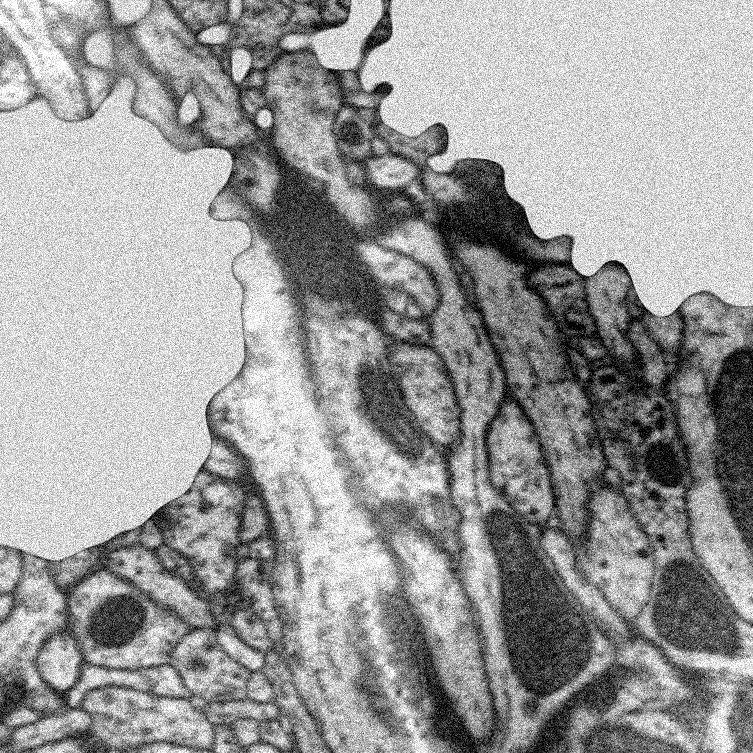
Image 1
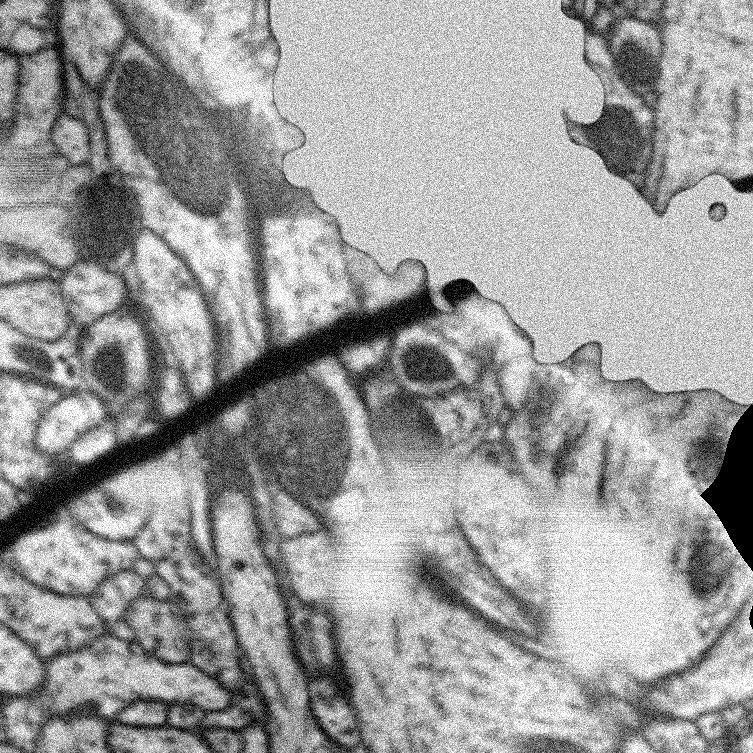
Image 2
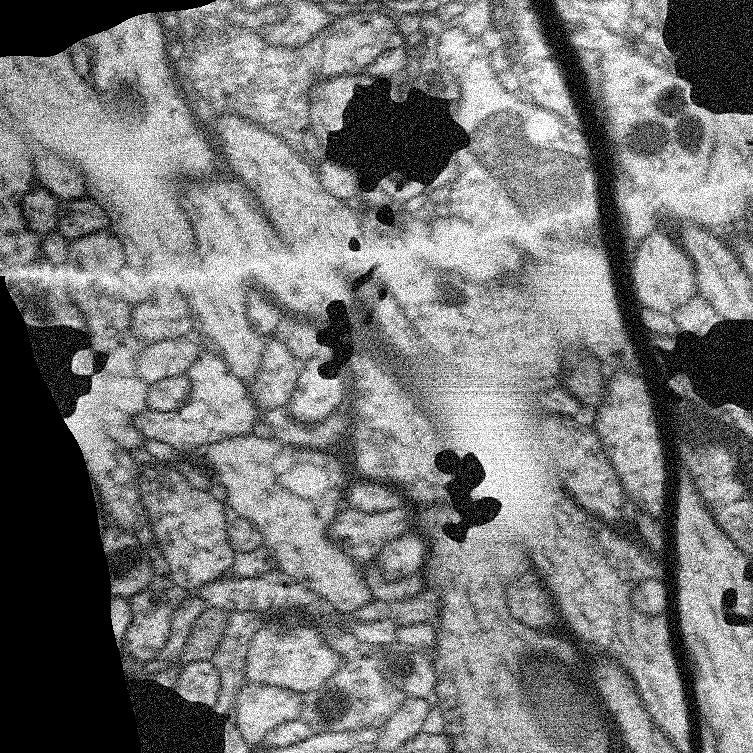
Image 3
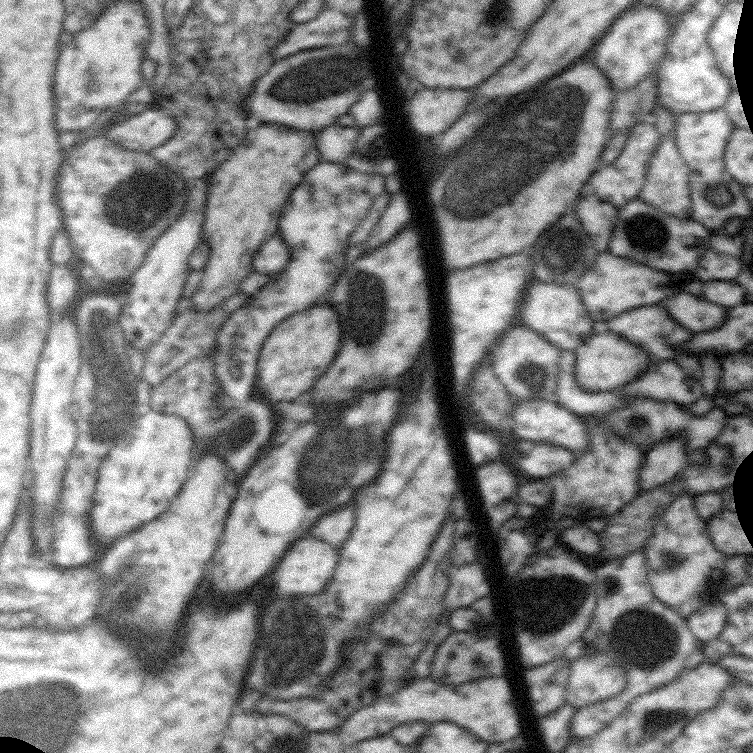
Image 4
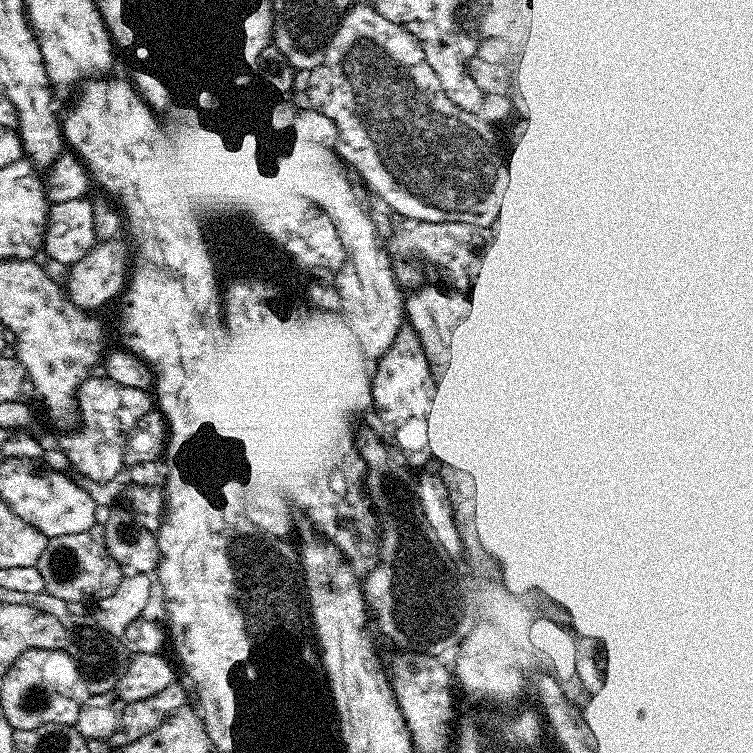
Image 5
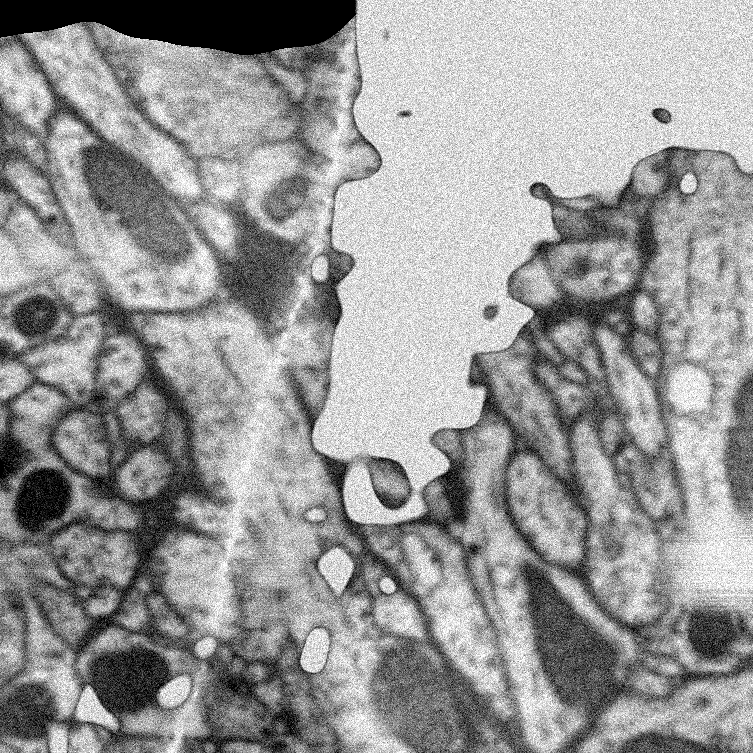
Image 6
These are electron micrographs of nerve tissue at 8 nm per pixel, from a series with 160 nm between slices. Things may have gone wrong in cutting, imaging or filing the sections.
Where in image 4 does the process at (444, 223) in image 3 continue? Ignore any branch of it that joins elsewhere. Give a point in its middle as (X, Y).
(335, 143)

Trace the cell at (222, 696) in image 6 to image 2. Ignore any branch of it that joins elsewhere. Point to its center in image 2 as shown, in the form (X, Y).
(160, 628)

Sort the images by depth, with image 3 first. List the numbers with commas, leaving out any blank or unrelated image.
3, 5, 1, 6, 4, 2

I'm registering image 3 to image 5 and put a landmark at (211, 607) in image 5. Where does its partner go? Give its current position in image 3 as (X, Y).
(494, 718)

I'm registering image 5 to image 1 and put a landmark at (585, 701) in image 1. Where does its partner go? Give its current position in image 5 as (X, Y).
(458, 668)

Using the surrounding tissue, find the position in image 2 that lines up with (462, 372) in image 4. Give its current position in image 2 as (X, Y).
(180, 359)

